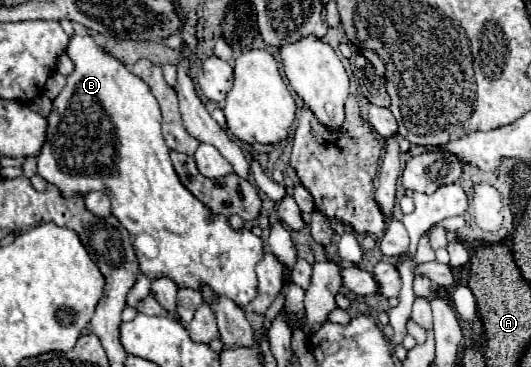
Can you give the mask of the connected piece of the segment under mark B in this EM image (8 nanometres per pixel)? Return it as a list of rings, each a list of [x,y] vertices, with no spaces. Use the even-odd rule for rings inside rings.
[[[88,34],[72,36],[66,52],[72,58],[76,70],[68,76],[64,90],[54,98],[52,112],[46,118],[46,142],[36,156],[38,176],[54,184],[66,198],[78,194],[86,196],[94,190],[106,192],[108,186],[112,214],[130,232],[130,236],[142,235],[143,244],[133,243],[133,247],[144,276],[148,276],[150,280],[168,276],[178,284],[178,288],[192,288],[198,292],[202,290],[202,286],[208,286],[218,298],[228,298],[236,306],[244,308],[258,296],[254,268],[264,258],[262,238],[254,236],[248,228],[234,230],[224,216],[214,214],[180,182],[160,130],[162,114],[158,100],[144,80],[134,76],[112,54],[104,54]]]

